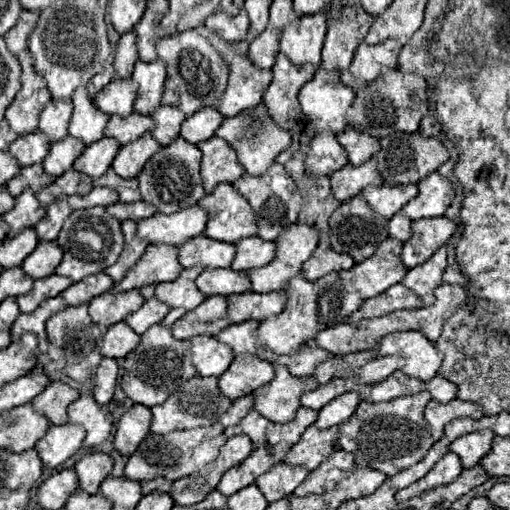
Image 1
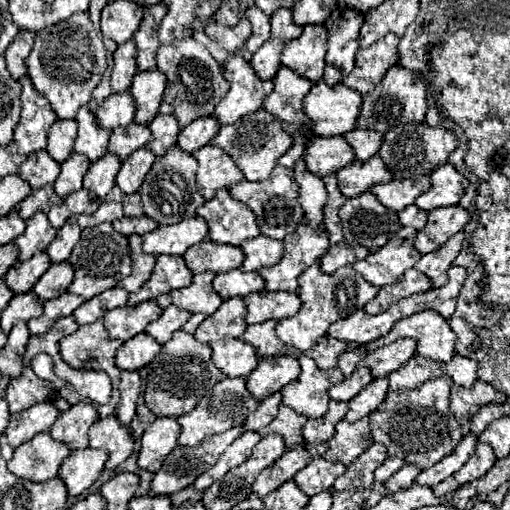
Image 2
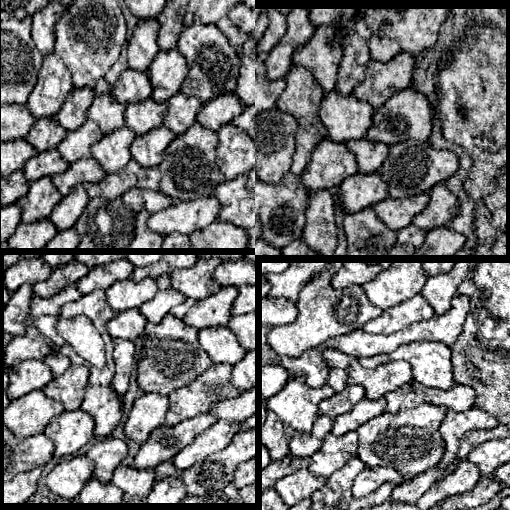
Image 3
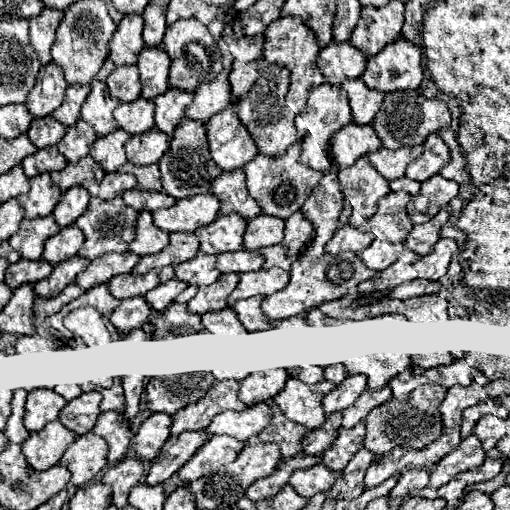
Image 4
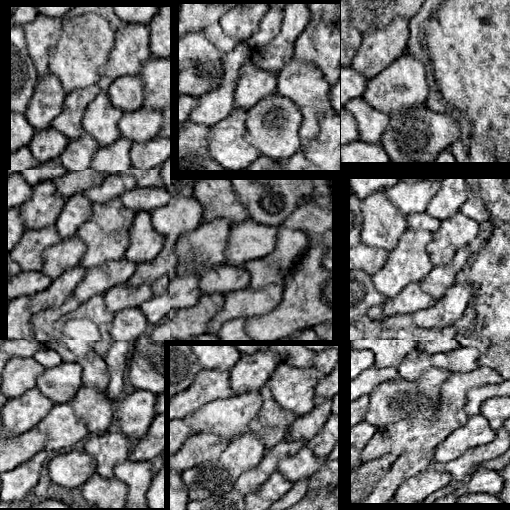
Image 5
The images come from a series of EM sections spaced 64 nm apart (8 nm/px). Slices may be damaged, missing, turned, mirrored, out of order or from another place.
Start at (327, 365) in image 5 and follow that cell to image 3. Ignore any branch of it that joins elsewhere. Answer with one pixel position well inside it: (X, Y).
(338, 378)

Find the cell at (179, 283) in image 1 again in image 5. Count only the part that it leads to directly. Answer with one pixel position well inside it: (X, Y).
(184, 292)

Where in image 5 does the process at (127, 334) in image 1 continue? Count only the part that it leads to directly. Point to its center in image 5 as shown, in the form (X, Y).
(129, 324)

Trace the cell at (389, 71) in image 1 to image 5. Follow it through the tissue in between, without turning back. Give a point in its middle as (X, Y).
(402, 86)

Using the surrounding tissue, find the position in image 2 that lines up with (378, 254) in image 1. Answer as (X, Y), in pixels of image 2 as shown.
(392, 243)

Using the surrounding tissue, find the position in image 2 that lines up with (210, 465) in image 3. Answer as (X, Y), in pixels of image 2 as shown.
(228, 482)

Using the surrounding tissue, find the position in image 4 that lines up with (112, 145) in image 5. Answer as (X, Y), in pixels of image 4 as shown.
(108, 137)

